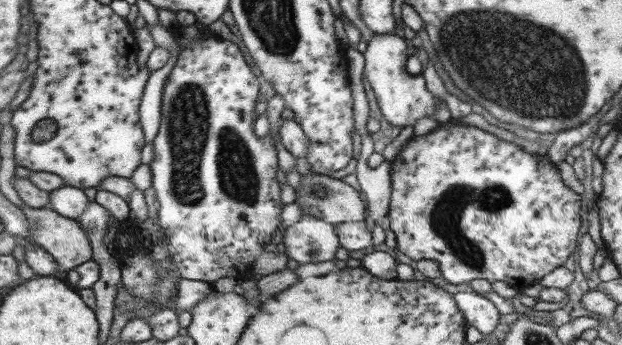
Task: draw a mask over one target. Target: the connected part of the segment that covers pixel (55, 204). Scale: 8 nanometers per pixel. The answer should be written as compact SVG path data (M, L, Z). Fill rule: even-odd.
M71 185L49 192L49 208L69 219L79 219L80 215L87 211L89 202L83 189Z

